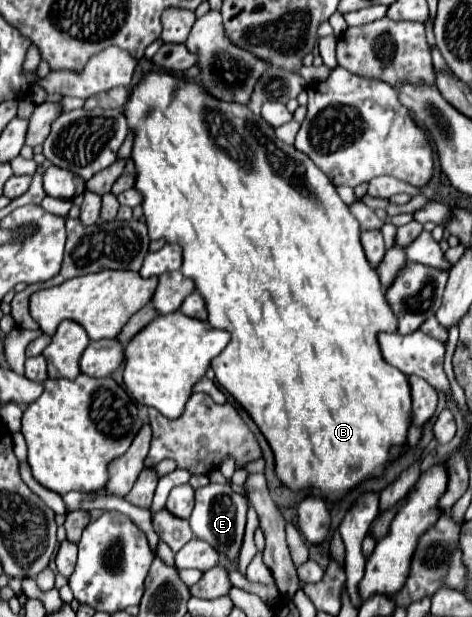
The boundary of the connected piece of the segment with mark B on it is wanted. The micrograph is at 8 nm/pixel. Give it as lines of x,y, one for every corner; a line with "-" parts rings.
147,72
139,84
133,86
125,106
121,108
125,112
125,118
129,122
129,132
133,132
133,150
131,160
137,168
135,184
133,188
141,192
143,196
143,216
149,228
149,238
159,240
165,238
169,244
179,244
183,248
183,266
181,272
187,278
195,280
197,290
207,302
209,310
209,324
213,328
221,328
231,332
231,342
219,354
213,358
211,368
215,372
217,382
233,394
233,398
251,414
263,436
273,448
275,454
275,472
277,478
289,486
291,490
301,488
319,488
323,496
327,498
341,498
349,488
357,486
367,476
379,476
389,464
389,446
403,444
407,438
409,428
409,414
411,414
411,394
409,394
409,382
407,376
389,366
379,350
377,334
381,330
391,332
397,330
397,320
385,302
385,294
381,290
381,282
377,278
377,272
369,266
365,252
359,242
359,222
353,214
349,214
349,208
345,202
341,202
335,186
301,154
295,146
281,142
275,136
275,130
263,122
261,116
253,114
249,106
241,106
239,102
221,102
213,98
199,82
179,78
173,74
161,74
161,72

